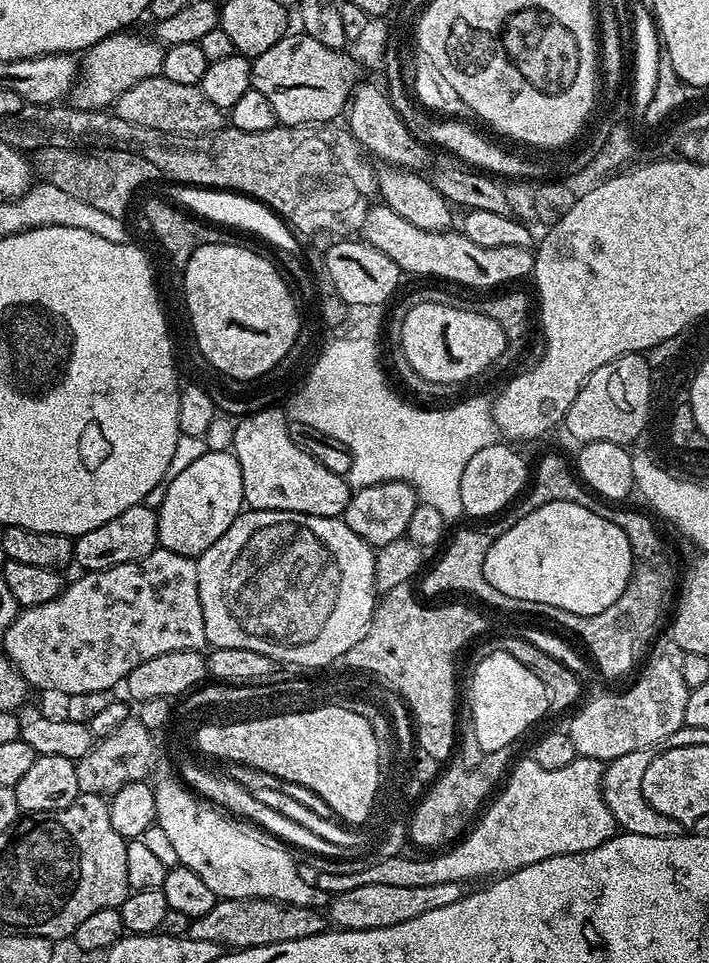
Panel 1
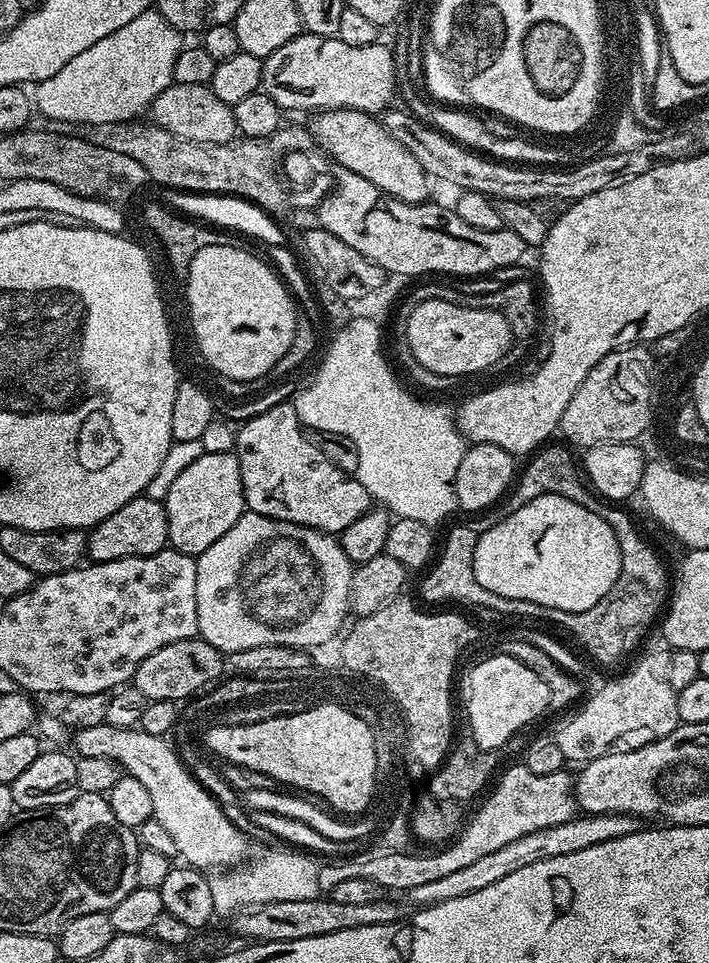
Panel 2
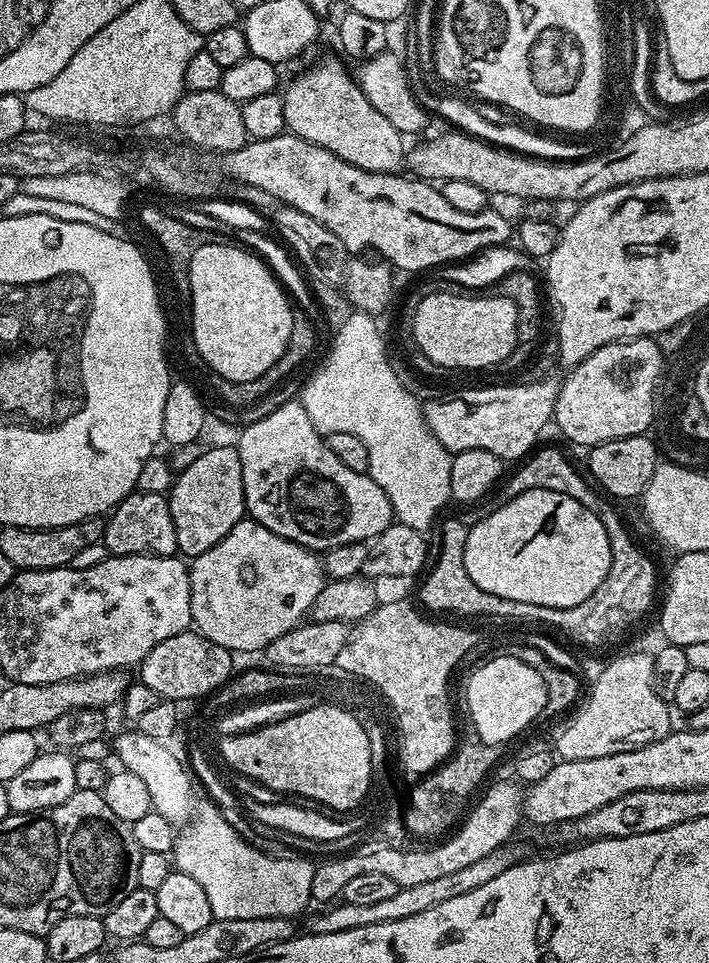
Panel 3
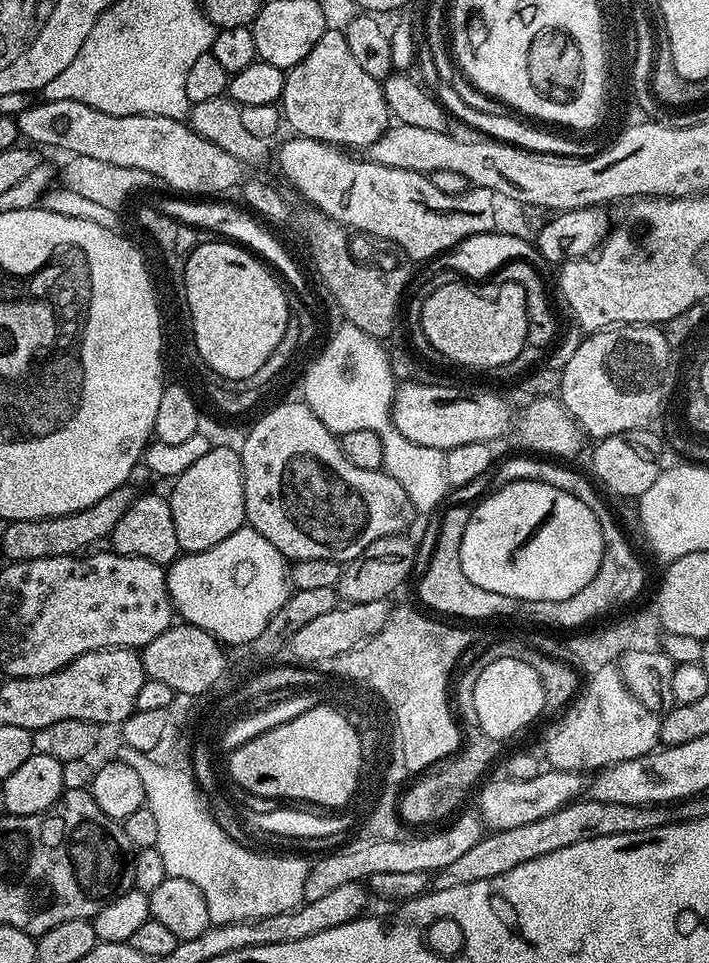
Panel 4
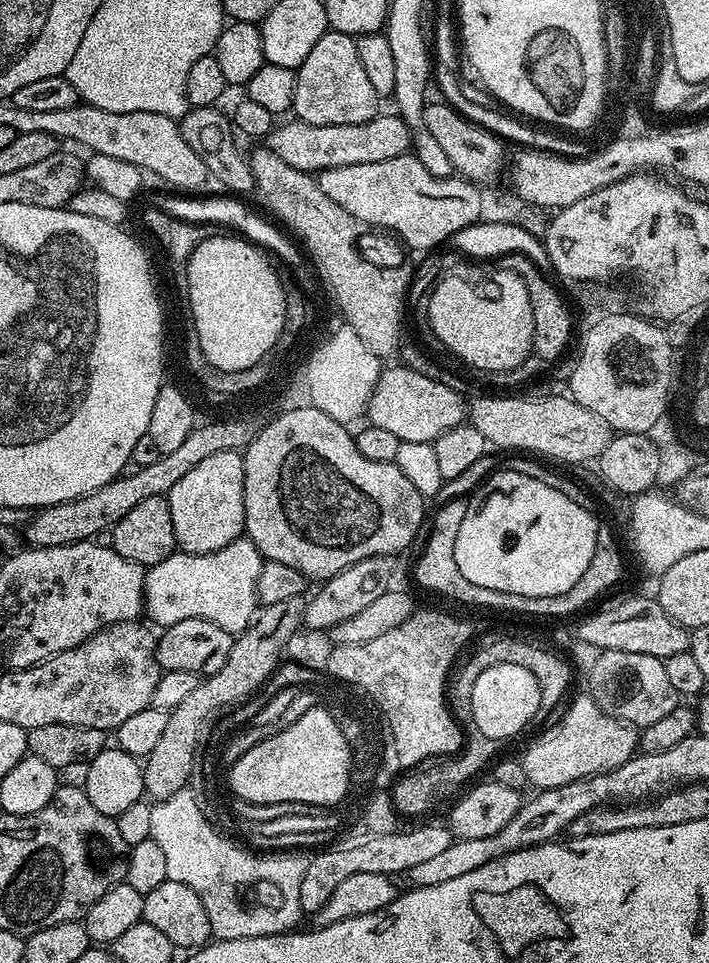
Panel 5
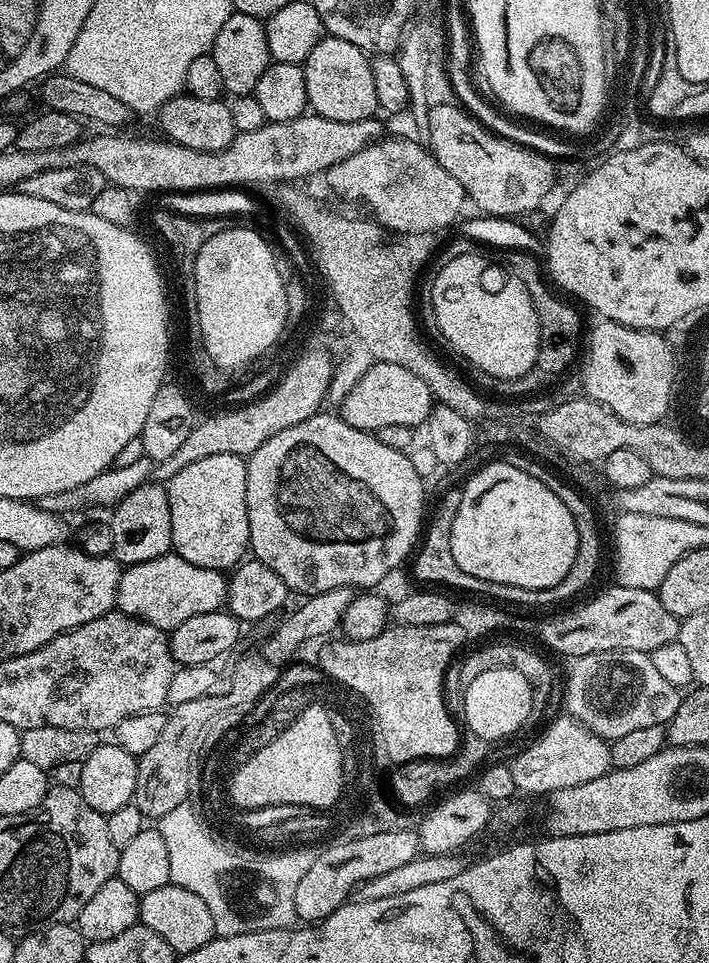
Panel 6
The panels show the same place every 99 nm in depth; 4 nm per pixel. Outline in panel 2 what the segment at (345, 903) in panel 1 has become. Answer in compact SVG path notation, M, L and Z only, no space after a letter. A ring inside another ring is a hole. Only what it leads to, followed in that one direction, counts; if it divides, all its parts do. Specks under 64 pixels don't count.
M593 812L577 814L572 819L558 826L546 826L546 830L536 830L534 834L524 834L522 838L514 838L514 842L506 842L499 850L477 858L462 870L454 870L434 882L425 882L422 886L414 886L406 894L406 900L416 904L412 906L431 906L441 904L450 898L462 898L466 894L474 894L474 890L483 890L506 874L514 874L514 870L522 870L522 866L530 866L533 862L546 858L558 858L562 854L578 854L578 850L586 850L590 846L598 846L602 842L610 842L614 838L622 838L626 834L641 831L642 824L629 812Z

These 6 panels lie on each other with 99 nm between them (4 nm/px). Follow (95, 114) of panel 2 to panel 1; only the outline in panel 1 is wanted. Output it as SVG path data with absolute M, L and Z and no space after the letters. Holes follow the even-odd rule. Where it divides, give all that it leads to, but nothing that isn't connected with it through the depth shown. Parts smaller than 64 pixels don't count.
M125 30L115 36L107 36L83 53L82 75L70 89L71 107L82 110L107 109L115 105L116 99L126 90L130 90L130 86L151 76L161 75L165 49L160 41L151 35L135 36L134 33L135 31Z

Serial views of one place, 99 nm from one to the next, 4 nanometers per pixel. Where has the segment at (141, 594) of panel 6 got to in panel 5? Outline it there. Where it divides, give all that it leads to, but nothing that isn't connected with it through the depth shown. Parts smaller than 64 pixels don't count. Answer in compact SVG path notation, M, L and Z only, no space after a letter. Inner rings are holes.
M247 538L201 556L177 550L144 573L147 619L153 625L167 626L186 618L206 618L227 632L245 632L258 612L258 589L264 561L254 542Z

